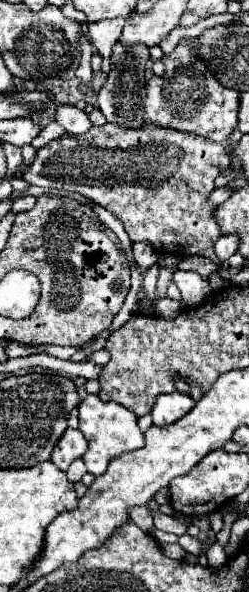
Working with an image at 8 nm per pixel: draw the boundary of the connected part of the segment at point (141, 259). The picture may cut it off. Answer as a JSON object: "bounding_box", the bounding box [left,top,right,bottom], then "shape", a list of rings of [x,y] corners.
{"bounding_box":[131,243,157,269],"shape":[[[133,243],[131,247],[133,251],[133,257],[135,257],[135,263],[141,267],[141,269],[149,269],[151,265],[157,263],[157,251],[151,247],[151,245],[145,245],[145,243]]]}

